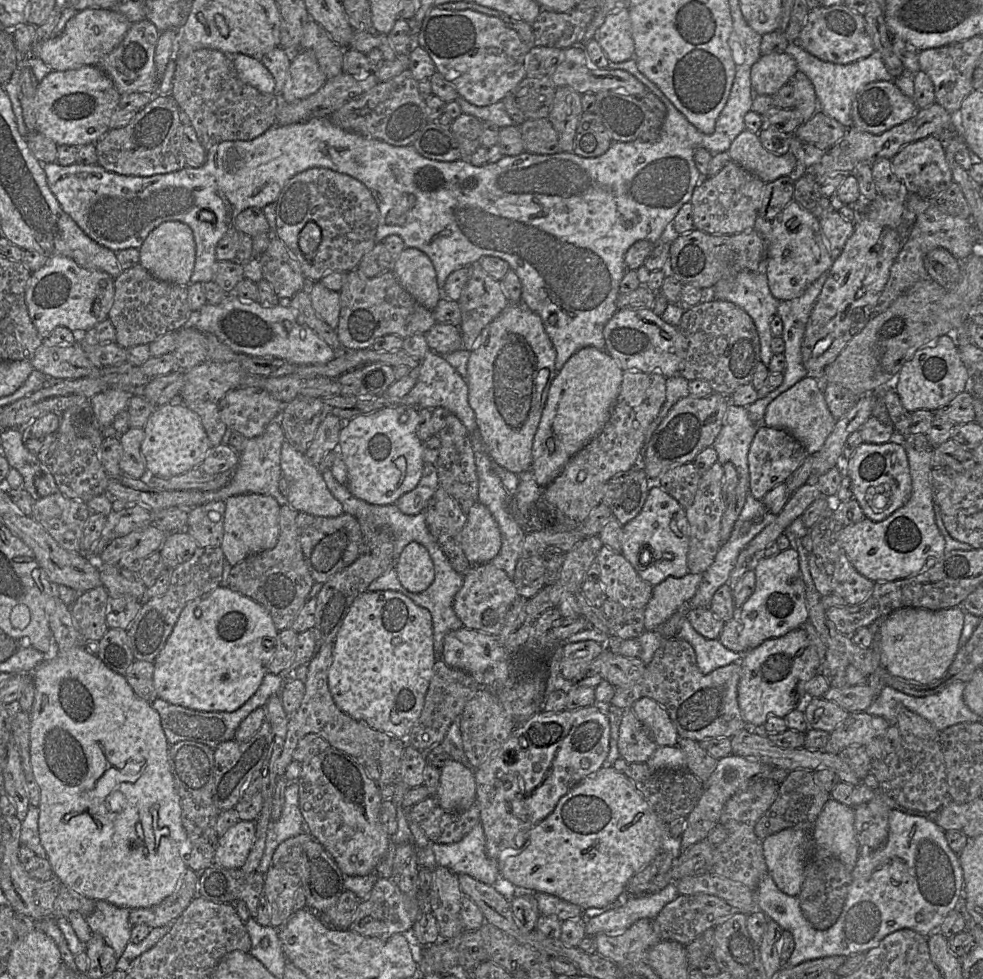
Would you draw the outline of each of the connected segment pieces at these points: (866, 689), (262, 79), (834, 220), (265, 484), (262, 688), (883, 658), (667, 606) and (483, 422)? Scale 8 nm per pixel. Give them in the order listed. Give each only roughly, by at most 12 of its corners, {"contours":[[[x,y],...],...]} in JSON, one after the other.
{"contours":[[[871,686],[830,687],[821,698],[849,713],[867,712]],[[232,55],[239,78],[261,93],[275,81],[257,59]],[[835,209],[818,219],[835,260],[853,234],[854,223]],[[278,420],[244,438],[230,482],[204,502],[235,495],[272,496],[288,504],[278,482],[284,441]],[[267,672],[233,712],[196,711],[156,698],[169,745],[190,740],[214,749],[280,693],[283,675]],[[961,607],[897,609],[879,627],[880,663],[921,684],[946,674]],[[702,574],[653,587],[646,631],[656,631],[693,598]],[[510,303],[465,379],[491,460],[531,470],[557,374],[541,317]]]}

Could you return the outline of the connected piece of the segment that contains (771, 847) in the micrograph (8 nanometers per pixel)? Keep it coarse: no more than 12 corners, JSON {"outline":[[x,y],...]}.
{"outline":[[833,798],[810,833],[763,840],[778,888],[798,896],[811,857],[852,871],[860,855],[854,807]]}

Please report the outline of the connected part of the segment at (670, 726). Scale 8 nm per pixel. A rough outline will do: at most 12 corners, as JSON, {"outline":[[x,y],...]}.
{"outline":[[649,697],[632,706],[658,746],[679,746],[666,709]]}

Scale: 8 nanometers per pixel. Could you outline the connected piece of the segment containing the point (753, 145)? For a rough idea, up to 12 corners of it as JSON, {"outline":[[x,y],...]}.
{"outline":[[744,130],[728,150],[733,161],[774,182],[794,174],[796,157],[776,155]]}

